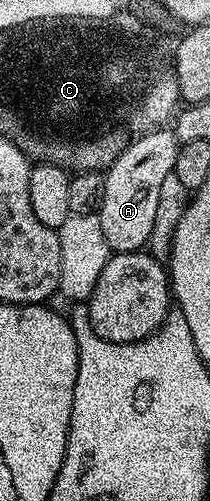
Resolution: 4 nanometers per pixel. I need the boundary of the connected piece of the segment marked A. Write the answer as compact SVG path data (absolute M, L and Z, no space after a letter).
M160 126L143 133L144 136L124 147L122 154L105 172L105 202L101 202L97 215L112 253L138 252L150 245L153 218L157 218L157 197L161 195L165 178L175 171L180 142L174 131Z

